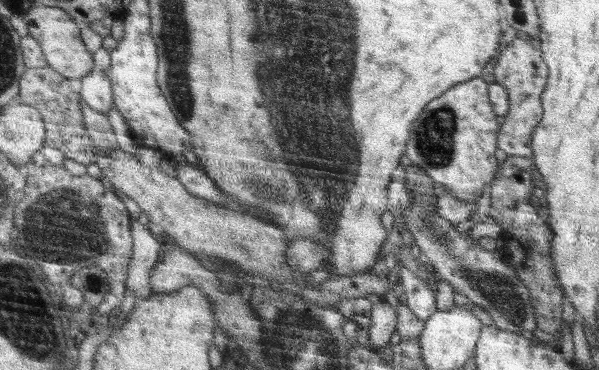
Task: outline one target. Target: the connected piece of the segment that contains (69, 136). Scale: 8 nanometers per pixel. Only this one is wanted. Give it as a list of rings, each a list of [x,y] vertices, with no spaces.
[[[51,65],[29,69],[22,81],[21,99],[18,102],[33,105],[44,115],[49,143],[63,150],[68,158],[93,165],[98,159],[99,151],[86,123],[82,91],[73,91],[71,80]]]

